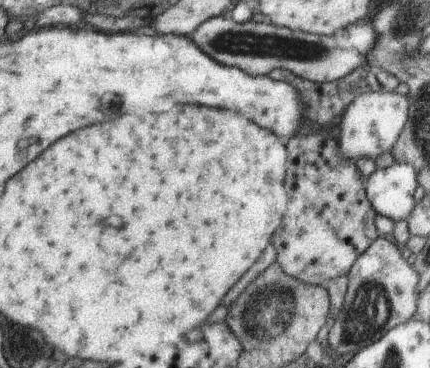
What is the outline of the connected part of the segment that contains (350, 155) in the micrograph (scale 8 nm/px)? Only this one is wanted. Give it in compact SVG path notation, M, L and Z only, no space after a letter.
M386 90L359 94L345 106L340 114L340 135L337 141L339 150L346 159L375 159L376 156L390 152L409 117L409 100L406 95Z

